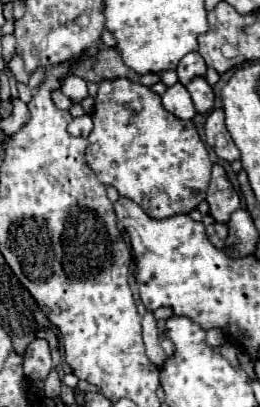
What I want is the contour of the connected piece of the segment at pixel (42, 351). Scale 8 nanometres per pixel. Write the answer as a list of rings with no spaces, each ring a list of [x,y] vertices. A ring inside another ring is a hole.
[[[33,339],[23,353],[23,371],[29,379],[47,379],[53,369],[51,349],[45,339]]]

